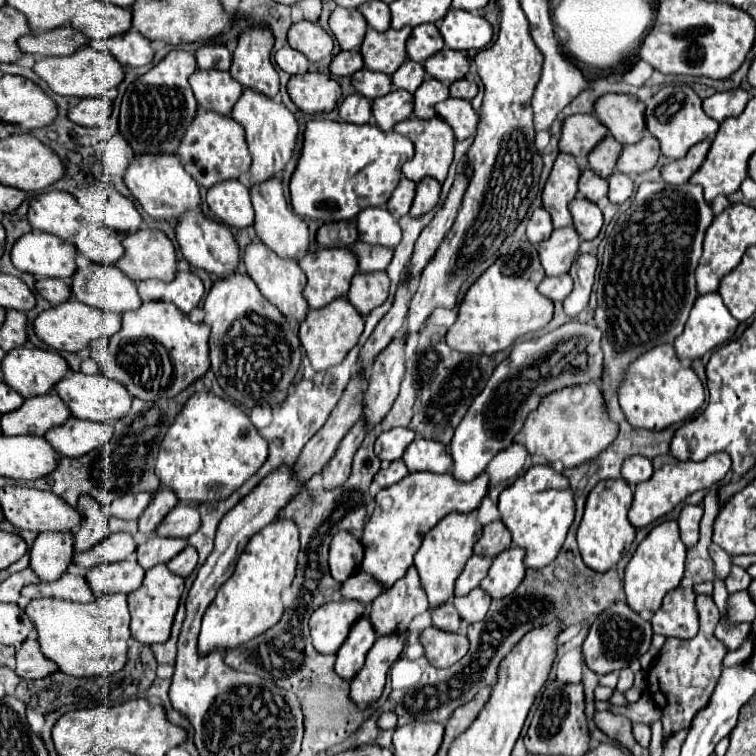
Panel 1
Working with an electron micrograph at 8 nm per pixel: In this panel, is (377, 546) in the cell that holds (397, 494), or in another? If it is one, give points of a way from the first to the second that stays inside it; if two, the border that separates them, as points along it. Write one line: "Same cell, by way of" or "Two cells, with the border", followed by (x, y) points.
Same cell, by way of (405, 511)

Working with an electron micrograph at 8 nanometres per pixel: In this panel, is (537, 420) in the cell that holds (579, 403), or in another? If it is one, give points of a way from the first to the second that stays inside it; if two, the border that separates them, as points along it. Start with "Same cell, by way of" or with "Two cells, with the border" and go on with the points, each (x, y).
Same cell, by way of (560, 416)

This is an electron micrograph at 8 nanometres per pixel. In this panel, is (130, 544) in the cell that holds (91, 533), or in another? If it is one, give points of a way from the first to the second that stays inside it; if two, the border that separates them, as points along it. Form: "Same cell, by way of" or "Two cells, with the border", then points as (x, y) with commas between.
Two cells, with the border (75, 554), (85, 553), (86, 551), (93, 549), (94, 547), (96, 547), (96, 545), (98, 545), (98, 543), (101, 543), (110, 533)

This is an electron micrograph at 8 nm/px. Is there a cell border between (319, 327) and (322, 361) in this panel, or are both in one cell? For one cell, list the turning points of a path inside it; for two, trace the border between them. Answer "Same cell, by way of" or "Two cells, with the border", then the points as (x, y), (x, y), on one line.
Same cell, by way of (321, 361)

